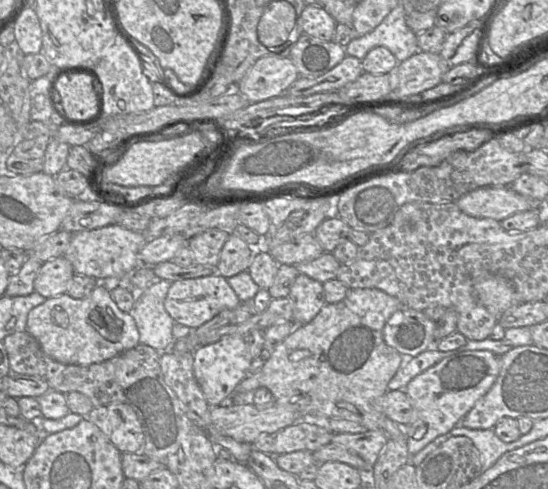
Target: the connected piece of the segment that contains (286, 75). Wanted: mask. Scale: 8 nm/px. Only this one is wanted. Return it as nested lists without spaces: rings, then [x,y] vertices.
[[[262,57],[236,84],[236,90],[249,103],[257,103],[284,94],[298,78],[289,57]]]

